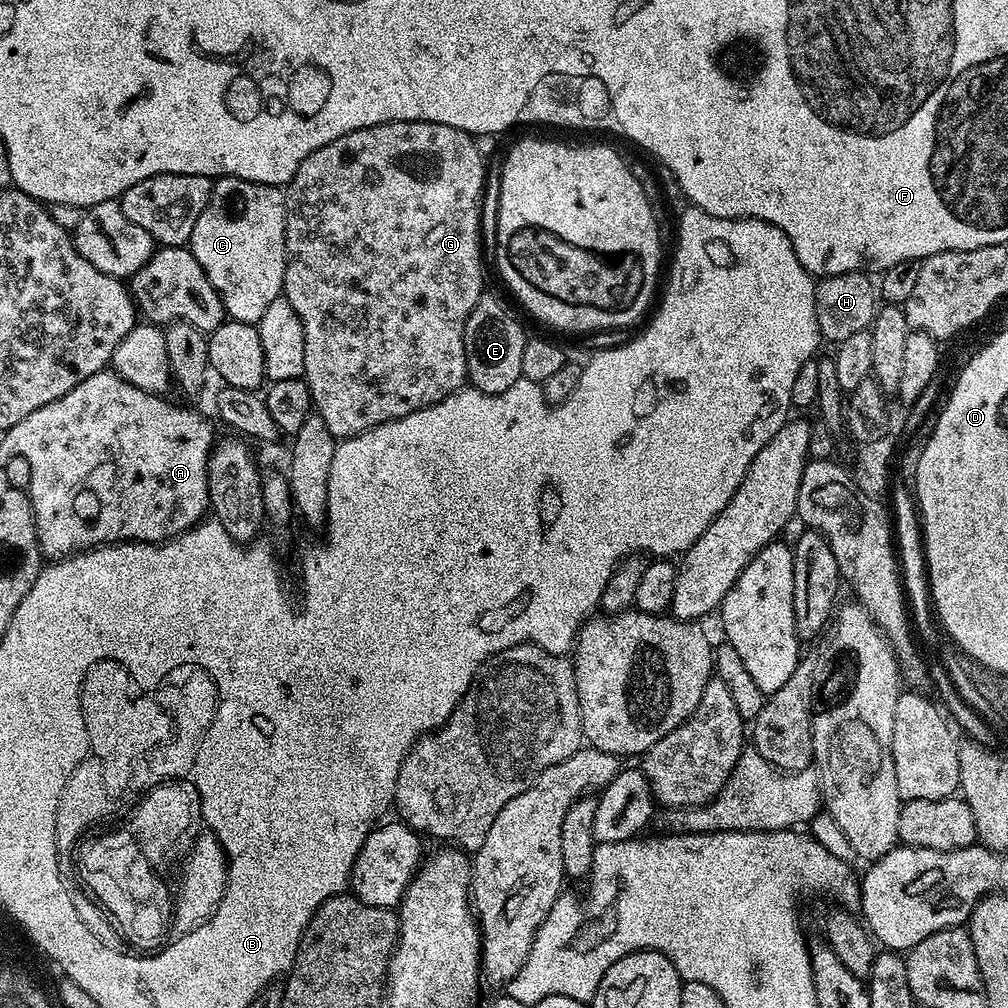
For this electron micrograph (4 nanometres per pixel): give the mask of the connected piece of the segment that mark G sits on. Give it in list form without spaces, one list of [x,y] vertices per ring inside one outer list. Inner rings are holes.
[[[407,120],[406,122],[386,122],[378,126],[366,126],[362,130],[354,130],[350,134],[342,134],[342,138],[334,138],[326,146],[314,150],[298,166],[294,178],[286,185],[284,192],[284,291],[282,295],[294,306],[294,314],[302,318],[302,330],[306,334],[306,366],[304,367],[303,379],[308,384],[312,395],[312,406],[315,415],[326,422],[326,430],[337,438],[357,436],[368,432],[374,426],[382,426],[391,420],[402,418],[414,410],[422,410],[431,404],[437,404],[446,399],[450,394],[460,391],[465,387],[468,378],[468,367],[466,366],[466,350],[464,349],[464,324],[470,318],[474,306],[479,302],[480,297],[485,295],[484,288],[484,260],[480,257],[480,199],[484,196],[484,160],[476,149],[477,141],[471,135],[454,126],[442,126],[434,122],[422,122],[421,120]]]

